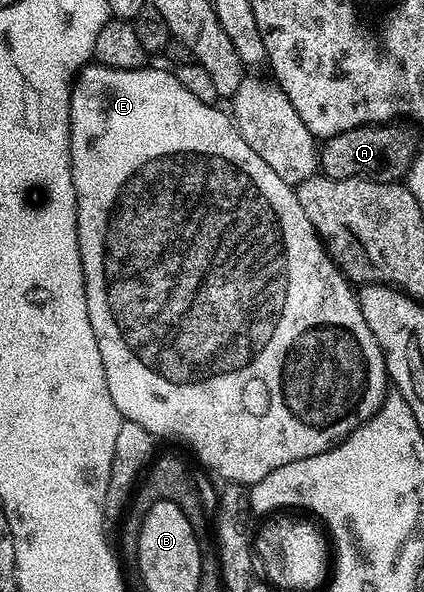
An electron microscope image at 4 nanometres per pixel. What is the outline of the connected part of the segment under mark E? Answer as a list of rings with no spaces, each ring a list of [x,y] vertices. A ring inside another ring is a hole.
[[[93,62],[85,66],[77,74],[74,80],[72,96],[70,97],[70,157],[72,158],[72,180],[74,181],[74,193],[76,194],[76,228],[78,229],[78,245],[80,246],[80,260],[84,270],[84,288],[88,294],[88,312],[90,313],[90,325],[94,329],[94,337],[98,341],[98,353],[102,353],[102,365],[106,369],[106,385],[110,389],[110,395],[118,413],[129,423],[138,423],[145,427],[154,437],[160,435],[173,435],[176,439],[185,439],[196,450],[196,455],[216,475],[221,475],[221,480],[229,483],[243,483],[251,485],[262,481],[274,469],[282,469],[290,461],[302,461],[311,455],[317,455],[342,442],[360,424],[372,417],[372,414],[384,404],[384,396],[390,390],[388,371],[384,368],[384,354],[374,337],[370,333],[370,325],[366,325],[366,317],[362,317],[362,309],[357,292],[353,284],[349,283],[340,268],[336,266],[335,259],[328,253],[328,248],[320,242],[314,225],[310,225],[310,217],[306,217],[306,209],[296,196],[296,187],[293,184],[282,181],[250,145],[238,133],[231,114],[227,110],[219,111],[219,106],[198,101],[187,89],[178,85],[175,74],[171,70],[159,71],[156,67],[145,65],[137,71],[117,71],[115,67],[104,67],[101,63]]]

